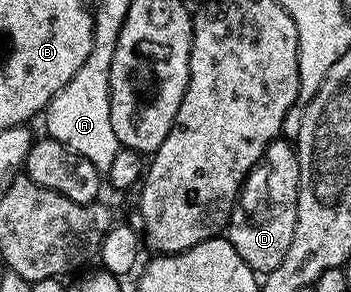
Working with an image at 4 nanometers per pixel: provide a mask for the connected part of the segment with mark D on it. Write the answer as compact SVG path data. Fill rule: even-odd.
M281 136L275 138L266 149L265 166L266 195L262 198L262 206L252 207L239 222L231 221L224 231L225 237L230 239L232 248L240 252L244 264L248 264L262 276L280 268L284 256L288 256L288 248L292 244L292 232L296 232L300 168L295 143Z

